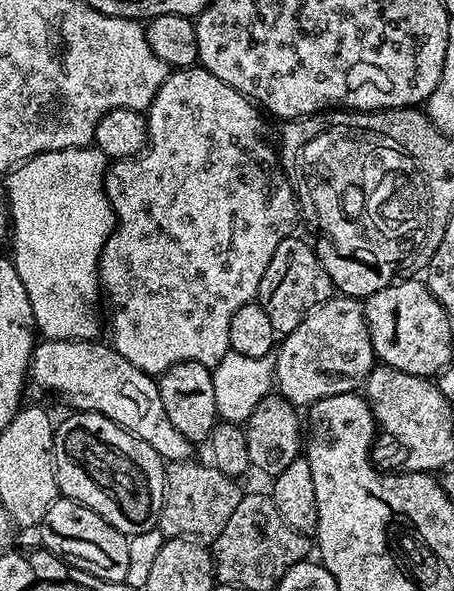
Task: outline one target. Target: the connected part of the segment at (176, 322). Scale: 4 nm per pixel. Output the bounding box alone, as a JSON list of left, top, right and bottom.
[97,66,299,378]

